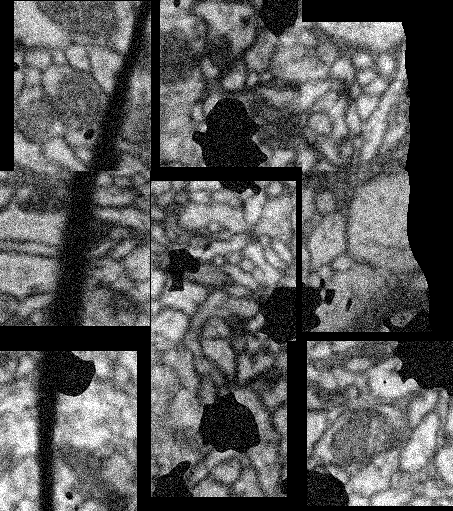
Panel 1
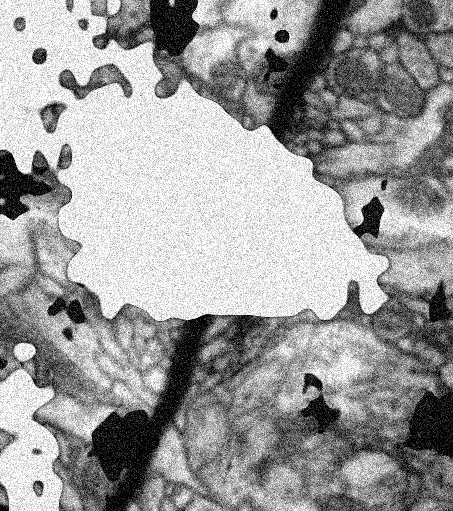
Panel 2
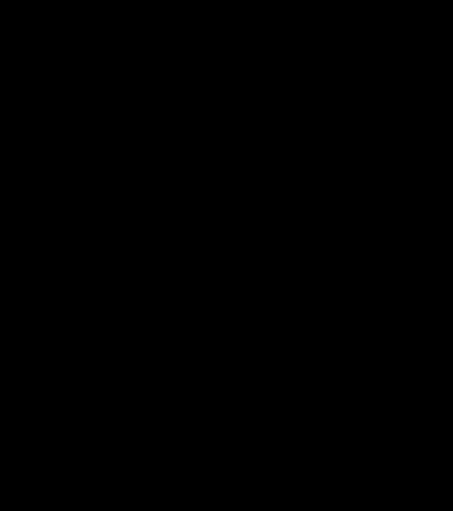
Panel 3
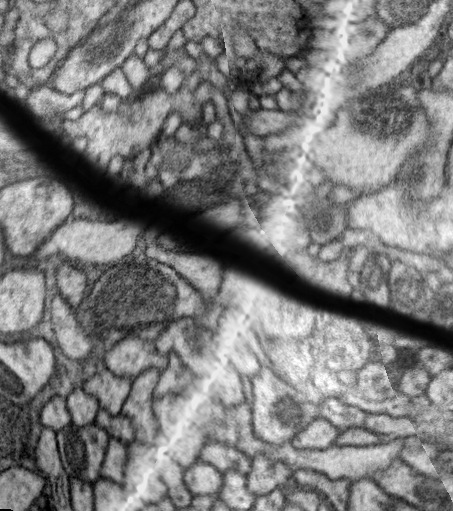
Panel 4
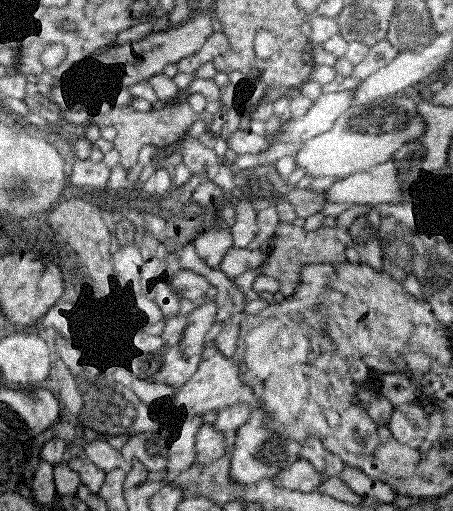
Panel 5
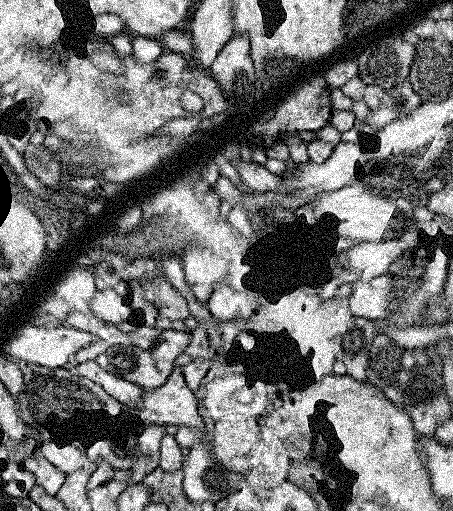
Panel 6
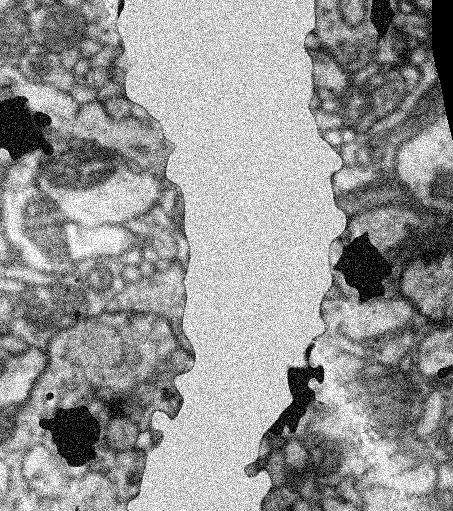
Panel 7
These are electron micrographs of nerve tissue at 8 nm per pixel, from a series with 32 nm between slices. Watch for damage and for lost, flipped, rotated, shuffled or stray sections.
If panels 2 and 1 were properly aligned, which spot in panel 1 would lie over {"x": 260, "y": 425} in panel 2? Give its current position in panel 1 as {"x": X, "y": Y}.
{"x": 119, "y": 459}

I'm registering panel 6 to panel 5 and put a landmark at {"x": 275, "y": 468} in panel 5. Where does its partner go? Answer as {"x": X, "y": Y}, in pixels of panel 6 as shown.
{"x": 217, "y": 495}

